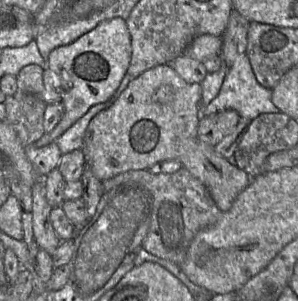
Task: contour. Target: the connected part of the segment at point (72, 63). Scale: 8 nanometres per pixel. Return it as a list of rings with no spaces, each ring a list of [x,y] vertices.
[[[122,18],[104,20],[74,42],[52,50],[47,66],[56,78],[56,88],[61,94],[64,113],[54,130],[44,133],[34,145],[43,147],[54,142],[93,105],[109,100],[126,74],[131,55],[131,37],[126,21]]]

